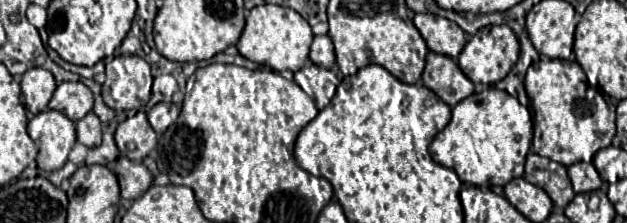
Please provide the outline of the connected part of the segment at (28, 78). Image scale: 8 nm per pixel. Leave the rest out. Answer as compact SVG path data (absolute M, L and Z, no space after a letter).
M30 68L24 72L22 76L22 96L24 96L24 104L32 114L38 114L42 110L46 110L54 90L56 90L56 82L54 76L46 70L46 68Z

